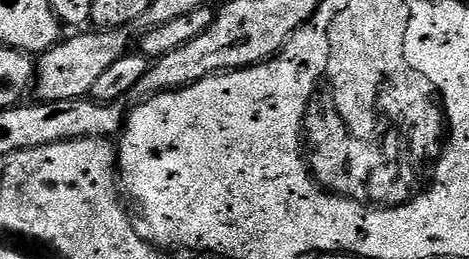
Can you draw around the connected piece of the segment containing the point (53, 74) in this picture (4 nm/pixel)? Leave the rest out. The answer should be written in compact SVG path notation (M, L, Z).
M131 27L83 29L72 34L75 35L72 39L64 38L54 43L34 60L34 98L41 103L88 98L94 92L101 73L105 73L105 69L109 69L113 61L121 61L121 57L128 54L130 47L127 46L131 43L131 33L133 33Z

